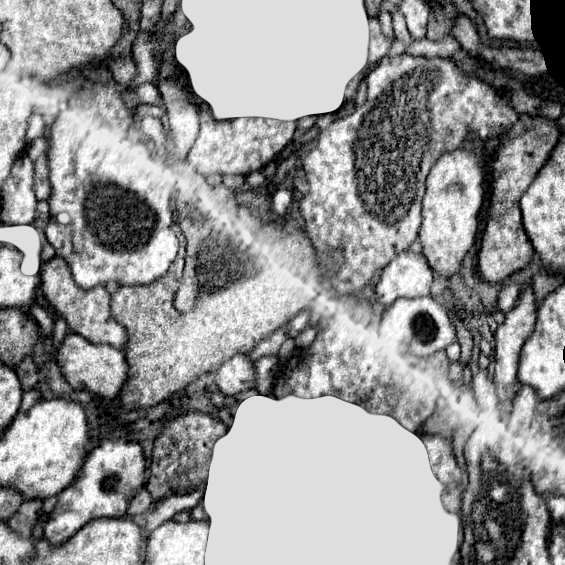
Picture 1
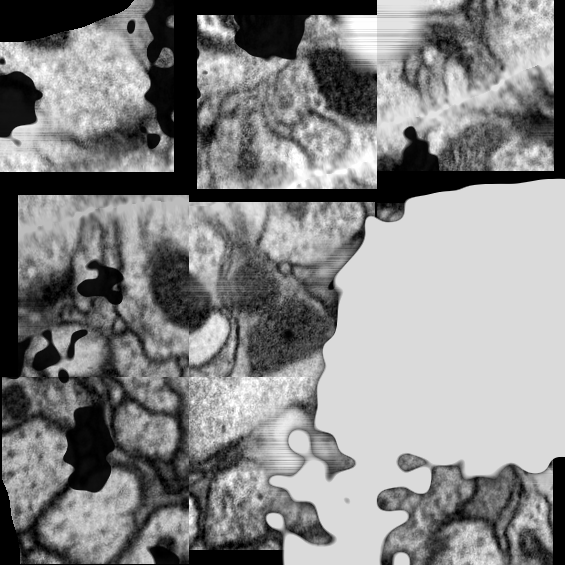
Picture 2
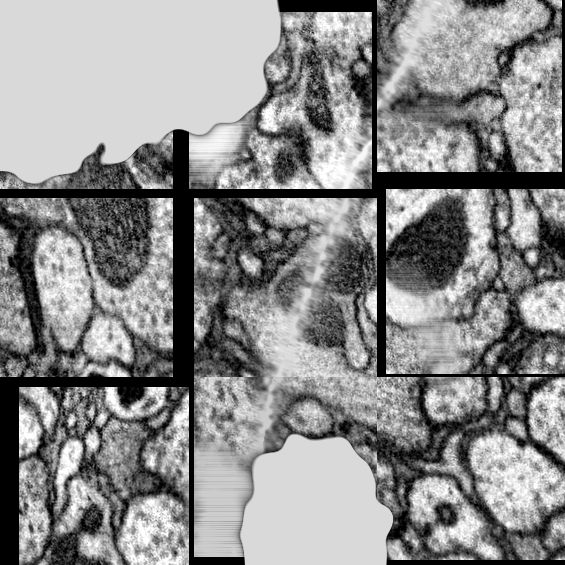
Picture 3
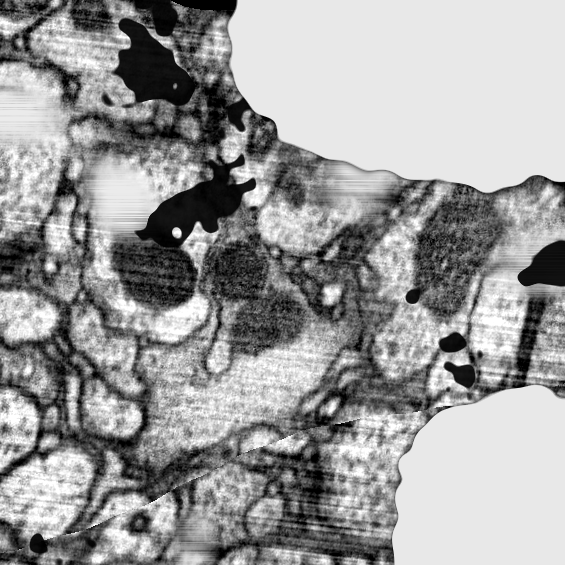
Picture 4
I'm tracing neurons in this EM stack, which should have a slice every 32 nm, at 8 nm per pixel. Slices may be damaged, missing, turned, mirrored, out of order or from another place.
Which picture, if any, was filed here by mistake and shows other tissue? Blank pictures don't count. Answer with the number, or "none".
none

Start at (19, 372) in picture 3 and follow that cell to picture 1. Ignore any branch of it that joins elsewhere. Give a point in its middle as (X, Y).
(509, 296)

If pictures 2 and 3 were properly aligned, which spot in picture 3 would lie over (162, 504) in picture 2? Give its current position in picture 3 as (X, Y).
(443, 473)

